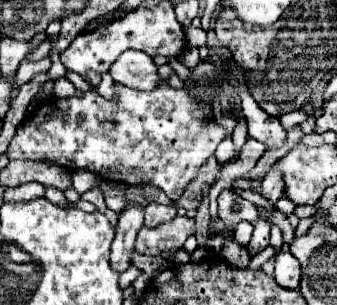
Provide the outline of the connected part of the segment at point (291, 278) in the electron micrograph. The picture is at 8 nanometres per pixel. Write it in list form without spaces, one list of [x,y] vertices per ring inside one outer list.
[[[280,250],[274,256],[274,278],[280,286],[298,286],[300,284],[298,260],[288,250]]]

